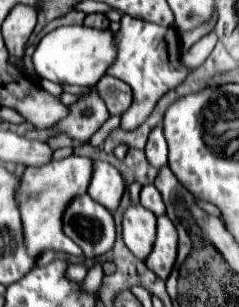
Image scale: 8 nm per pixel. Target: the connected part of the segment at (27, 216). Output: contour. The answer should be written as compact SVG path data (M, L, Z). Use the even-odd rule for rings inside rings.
M70 155L60 161L50 161L48 165L42 167L24 169L20 177L20 185L16 187L16 203L22 217L24 247L32 259L38 259L46 251L82 257L82 249L64 235L60 227L60 215L64 213L64 207L68 205L68 199L72 195L86 193L90 177L92 177L92 159L78 157L78 155Z

